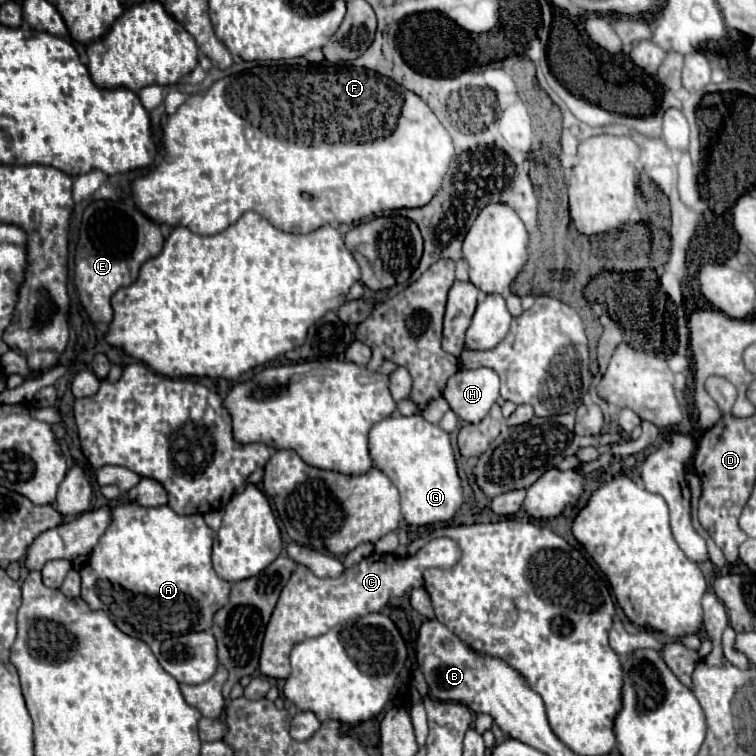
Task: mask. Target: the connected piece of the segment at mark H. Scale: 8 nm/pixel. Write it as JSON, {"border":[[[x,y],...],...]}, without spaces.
{"border":[[[490,368],[458,370],[448,380],[442,396],[464,422],[478,424],[500,396],[500,378]]]}

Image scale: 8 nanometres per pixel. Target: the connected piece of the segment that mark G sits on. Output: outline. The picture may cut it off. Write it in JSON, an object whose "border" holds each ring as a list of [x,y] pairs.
{"border":[[[394,414],[370,430],[370,456],[398,488],[402,516],[408,524],[426,526],[452,520],[464,504],[462,480],[458,476],[454,450],[448,432],[426,422],[422,416]]]}

